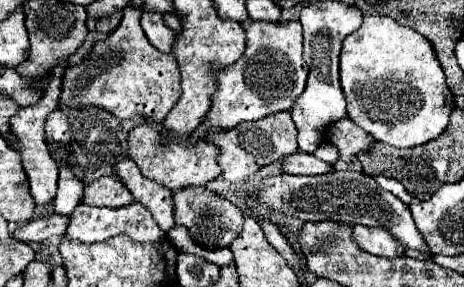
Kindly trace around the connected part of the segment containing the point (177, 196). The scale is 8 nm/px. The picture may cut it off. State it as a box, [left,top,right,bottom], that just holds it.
[173,186,243,250]

